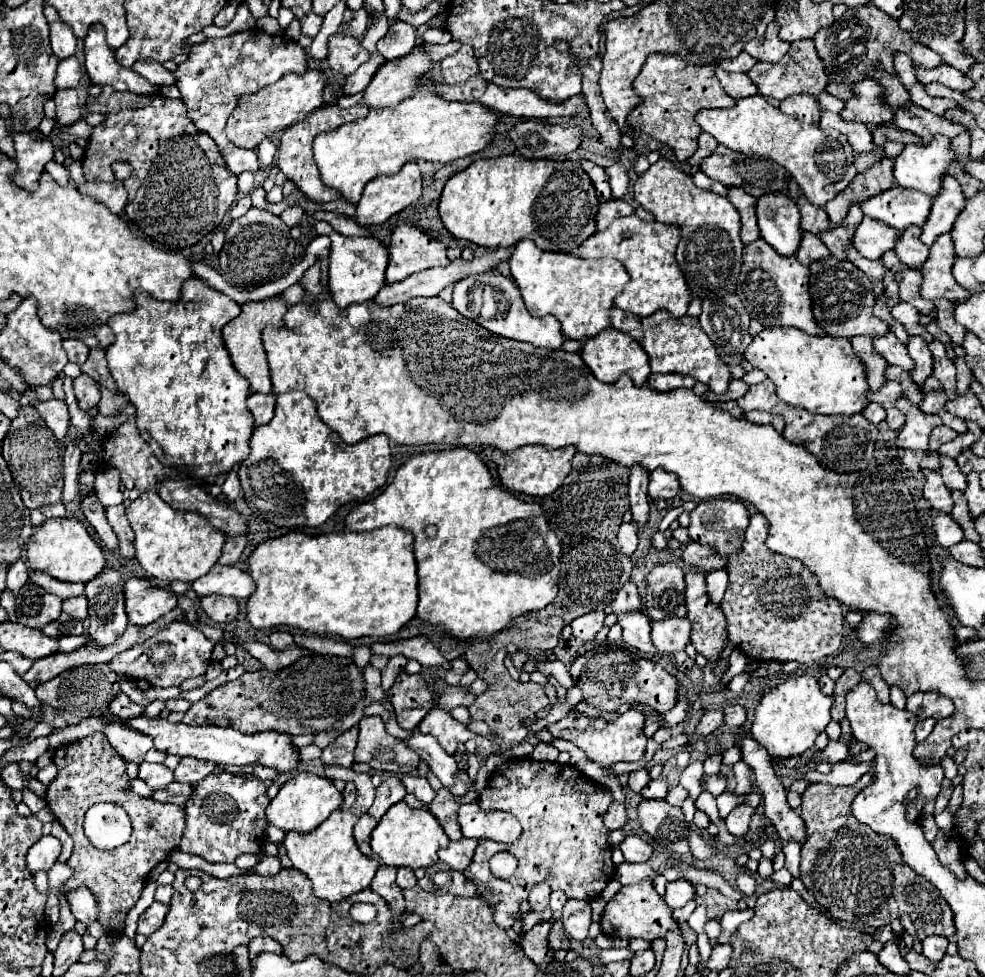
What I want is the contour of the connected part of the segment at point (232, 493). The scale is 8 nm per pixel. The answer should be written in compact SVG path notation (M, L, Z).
M233 468L233 472L227 472L225 474L225 482L223 482L223 486L221 486L221 490L223 490L223 494L229 498L229 500L235 500L237 496L239 496L239 478L237 478L237 470Z

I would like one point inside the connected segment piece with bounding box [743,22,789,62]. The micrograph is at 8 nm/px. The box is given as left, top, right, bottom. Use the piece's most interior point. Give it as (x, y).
(770, 48)

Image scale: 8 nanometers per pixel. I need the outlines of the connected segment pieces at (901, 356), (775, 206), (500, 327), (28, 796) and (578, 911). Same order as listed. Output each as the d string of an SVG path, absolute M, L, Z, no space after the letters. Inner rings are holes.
M887 332L885 336L877 336L873 338L873 348L879 356L883 356L887 360L887 364L893 366L901 366L903 370L911 370L913 368L913 360L909 358L909 354L905 352L905 344L901 344L893 332Z
M769 192L757 200L757 220L761 238L765 238L779 254L791 256L801 240L799 208L783 192Z
M497 270L481 274L481 276L469 276L469 278L459 280L453 290L451 306L459 314L463 314L465 318L469 318L469 320L481 324L483 328L487 328L489 332L495 332L505 338L523 340L533 346L541 346L541 348L549 348L549 350L559 350L565 340L561 336L561 324L557 322L557 318L531 316L529 310L525 308L521 294L519 294L517 286L513 284L513 280L503 278Z
M25 788L23 790L23 802L31 808L31 812L35 814L35 812L39 812L41 808L45 808L45 800L43 798L39 798L33 790L29 790L29 788Z
M567 900L567 904L561 910L561 922L563 930L569 940L585 940L587 930L591 924L591 908L585 900Z

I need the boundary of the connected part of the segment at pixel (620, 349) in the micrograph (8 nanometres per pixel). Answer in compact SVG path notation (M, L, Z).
M605 328L603 332L599 332L597 336L593 338L587 338L583 342L583 348L581 348L581 358L583 362L591 368L593 376L601 382L615 382L619 376L627 374L633 384L637 386L643 386L651 374L651 368L649 368L649 358L645 354L643 348L639 348L637 342L633 342L633 338L629 338L629 334L623 334L615 328Z

